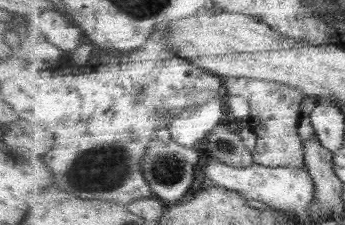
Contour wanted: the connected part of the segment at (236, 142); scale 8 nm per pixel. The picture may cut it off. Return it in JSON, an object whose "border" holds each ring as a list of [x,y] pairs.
{"border":[[[233,121],[219,124],[206,139],[206,150],[216,160],[235,167],[251,167],[256,164],[254,152],[245,145],[245,140],[236,130]]]}

